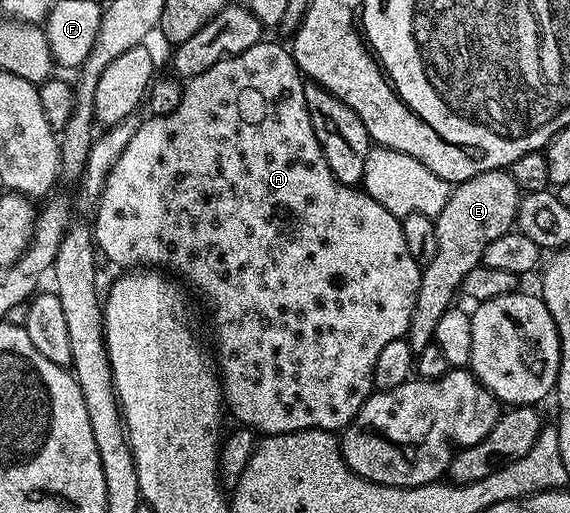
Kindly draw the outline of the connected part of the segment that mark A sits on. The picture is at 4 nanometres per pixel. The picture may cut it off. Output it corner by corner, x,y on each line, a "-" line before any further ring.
262,41
251,45
251,49
243,49
243,53
232,55
215,65
211,65
211,69
199,73
195,78
188,80
184,84
185,92
181,98
179,109
175,109
175,113
149,115
145,117
145,120
142,118
138,122
135,129
135,137
131,137
131,141
127,141
127,149
123,149
123,154
119,157
119,161
115,161
111,173
107,173
107,181
105,182
103,193
95,203
95,207
97,207
97,220
91,223
96,250
102,256
105,254
111,262
118,263
121,269
164,269
166,272
176,276
178,280
184,281
190,288
193,286
209,302
209,311
213,314
213,335
217,338
215,363
219,368
223,399
227,404
228,414
230,411
237,418
236,422
240,426
252,427
254,432
260,433
262,436
282,435
283,433
306,431
307,429
319,429
320,431
331,431
334,433
344,431
346,425
357,416
359,409
363,409
363,405
369,400
369,396
375,390
373,386
373,374
375,373
375,361
379,357
379,352
391,341
408,336
409,326
411,325
411,313
415,309
415,301
419,293
421,272
423,270
415,261
415,257
411,257
411,252
407,250
407,240
403,237
401,219
388,212
379,201
373,200
364,189
358,189
356,186
348,183
341,183
335,177
335,173
331,173
331,165
327,165
327,157
323,157
323,149
315,137
315,129
311,129
311,113
307,113
305,84
306,80
303,78
301,70
297,68
296,61
293,60
293,52
286,44
284,47
281,43

